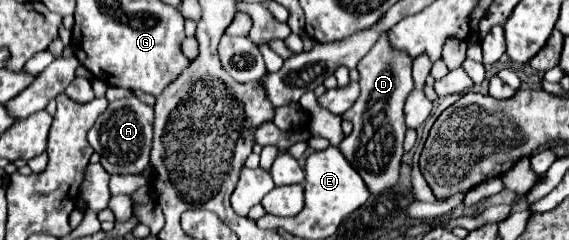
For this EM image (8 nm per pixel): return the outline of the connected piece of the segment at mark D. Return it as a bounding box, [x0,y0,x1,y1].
[341,34,413,194]

